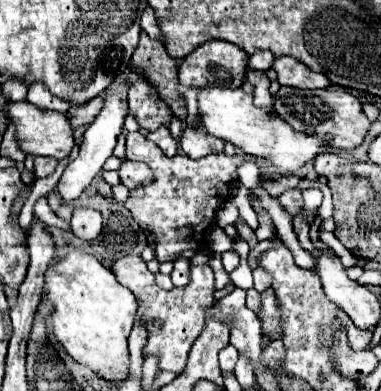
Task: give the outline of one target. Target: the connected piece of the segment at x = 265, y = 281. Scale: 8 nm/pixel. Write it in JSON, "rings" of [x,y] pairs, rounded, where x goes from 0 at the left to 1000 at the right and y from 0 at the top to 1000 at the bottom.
{"rings":[[[675,655],[675,685],[664,691],[664,711],[669,711],[675,747],[696,747],[717,726],[717,716],[711,716],[717,706],[706,706],[706,696],[690,696],[690,685],[685,685],[685,655]]]}

